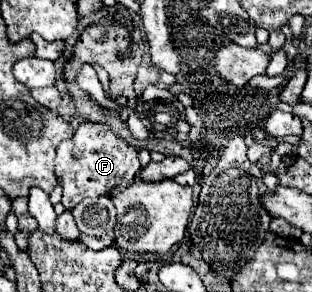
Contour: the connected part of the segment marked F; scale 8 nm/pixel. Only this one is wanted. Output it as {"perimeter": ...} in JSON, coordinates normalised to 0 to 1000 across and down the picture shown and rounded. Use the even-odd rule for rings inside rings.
{"perimeter":[[[260,418],[234,473],[189,493],[176,534],[176,610],[202,637],[196,699],[215,719],[234,719],[247,692],[266,678],[375,671],[381,658],[394,658],[407,637],[433,623],[446,582],[452,562],[439,541],[439,514],[420,493],[407,493],[394,473],[362,459],[362,445],[343,425]]]}

